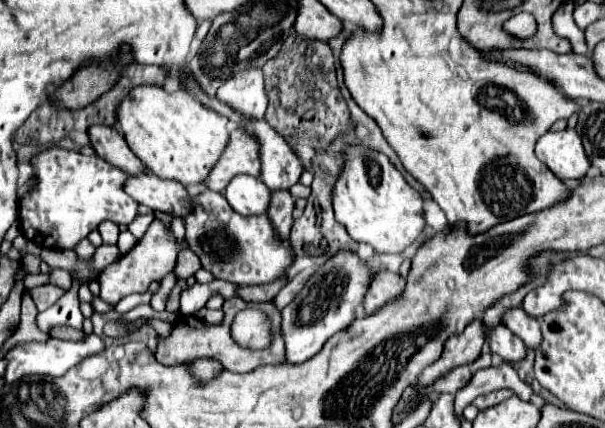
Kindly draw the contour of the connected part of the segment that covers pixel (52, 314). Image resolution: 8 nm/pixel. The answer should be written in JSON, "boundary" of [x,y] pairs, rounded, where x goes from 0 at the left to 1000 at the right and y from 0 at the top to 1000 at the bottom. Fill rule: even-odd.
{"boundary":[[[122,657],[119,675],[114,675],[93,713],[86,713],[83,722],[63,731],[60,755],[69,773],[83,773],[93,759],[116,759],[122,769],[136,769],[139,741],[132,731],[129,671],[132,671],[129,657]]]}

